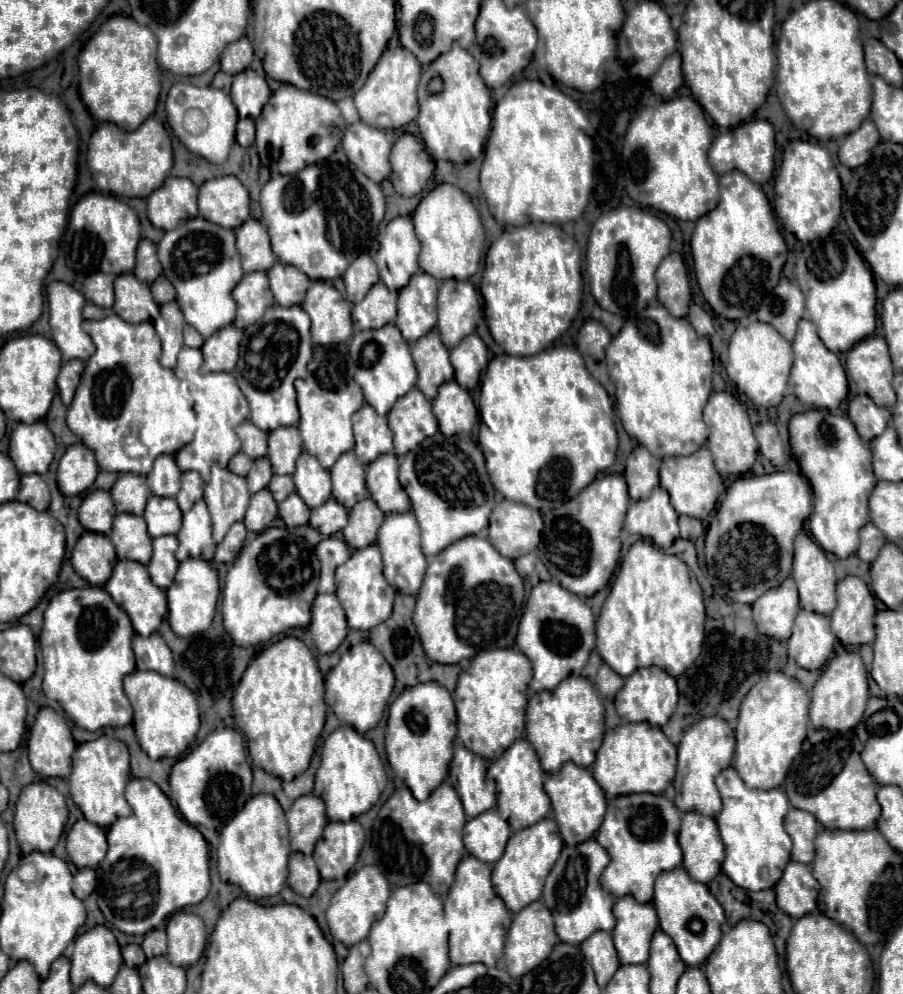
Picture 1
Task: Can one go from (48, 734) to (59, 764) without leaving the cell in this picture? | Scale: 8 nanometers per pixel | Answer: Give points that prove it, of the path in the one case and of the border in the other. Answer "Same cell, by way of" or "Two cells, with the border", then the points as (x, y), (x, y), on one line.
Same cell, by way of (50, 743), (63, 760)

